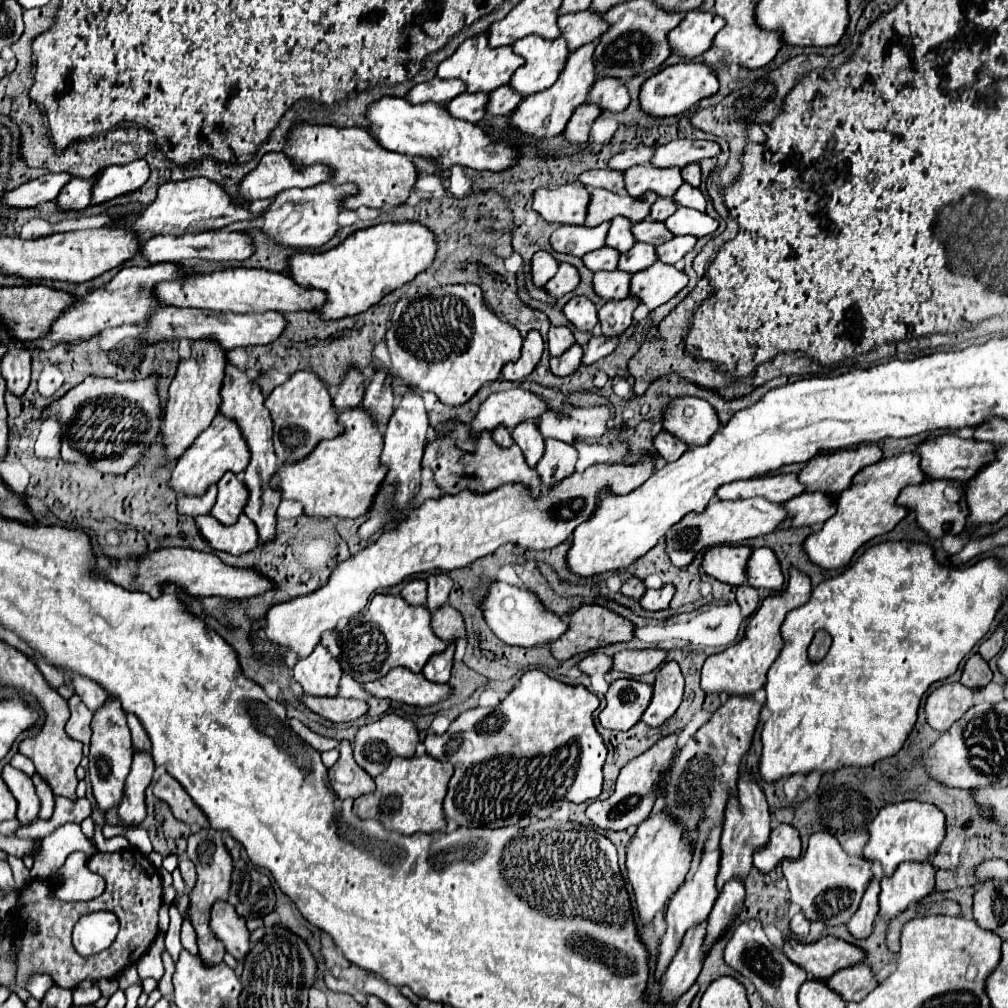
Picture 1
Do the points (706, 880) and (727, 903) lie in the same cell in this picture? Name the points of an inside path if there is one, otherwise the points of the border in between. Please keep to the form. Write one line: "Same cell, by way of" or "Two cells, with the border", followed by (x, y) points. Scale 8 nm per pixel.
Two cells, with the border (707, 922), (708, 916), (710, 915), (710, 912), (712, 911), (712, 908), (714, 907), (716, 900), (718, 899), (719, 891)

